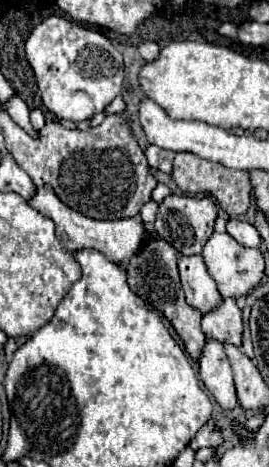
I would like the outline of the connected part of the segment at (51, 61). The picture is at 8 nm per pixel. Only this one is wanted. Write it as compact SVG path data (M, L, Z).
M49 16L35 26L25 40L25 54L35 72L43 104L57 118L89 120L121 92L123 58L119 50L103 34L63 16Z

